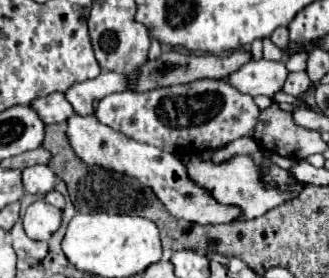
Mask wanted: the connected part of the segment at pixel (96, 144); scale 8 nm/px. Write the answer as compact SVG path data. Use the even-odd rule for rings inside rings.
M93 114L91 116L69 116L67 118L67 138L73 148L73 152L85 162L85 164L97 164L107 170L115 170L121 174L127 174L135 180L139 180L143 186L151 188L155 196L165 204L165 208L175 216L197 224L229 224L233 222L241 210L237 206L221 206L209 198L207 190L201 190L199 186L193 186L189 182L189 176L185 174L185 166L175 154L163 152L157 146L141 144L125 134L101 124Z

